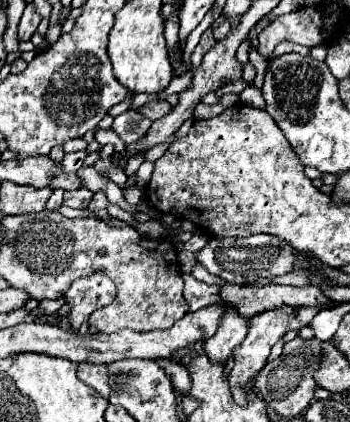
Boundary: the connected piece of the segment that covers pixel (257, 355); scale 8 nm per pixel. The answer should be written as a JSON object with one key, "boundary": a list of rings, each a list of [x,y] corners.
{"boundary":[[[280,306],[280,308],[274,308],[274,310],[268,310],[268,312],[262,312],[258,316],[254,316],[254,322],[250,324],[250,332],[248,336],[244,338],[244,342],[234,348],[234,368],[228,376],[230,380],[230,390],[234,394],[234,400],[238,404],[246,404],[246,392],[242,390],[244,384],[250,382],[250,378],[254,378],[254,374],[258,374],[258,370],[262,370],[262,366],[268,362],[268,356],[270,356],[270,350],[272,346],[284,336],[288,334],[290,330],[300,330],[304,326],[310,324],[310,320],[322,310],[322,308],[330,308],[330,306]]]}

